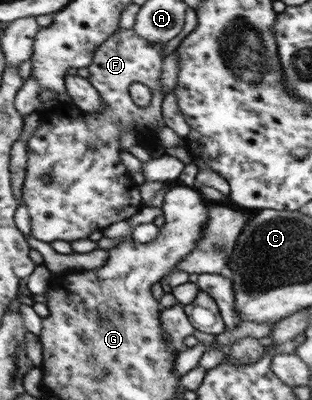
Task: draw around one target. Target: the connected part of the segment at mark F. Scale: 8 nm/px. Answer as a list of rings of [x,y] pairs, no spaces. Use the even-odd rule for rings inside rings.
[[[133,28],[116,30],[96,50],[92,62],[86,67],[90,75],[87,79],[99,92],[102,105],[101,112],[91,114],[77,107],[72,101],[60,101],[49,108],[39,111],[40,126],[27,139],[26,181],[22,187],[22,201],[27,206],[30,217],[31,238],[51,243],[51,241],[77,241],[87,239],[94,231],[102,231],[112,223],[123,221],[134,216],[143,207],[139,187],[141,180],[131,177],[126,165],[119,156],[120,135],[129,130],[133,132],[138,143],[145,149],[161,146],[155,129],[165,125],[162,118],[161,103],[167,93],[160,84],[162,70],[163,45],[151,43],[138,35]],[[133,83],[143,83],[152,92],[152,99],[147,107],[137,106],[129,95],[129,87]],[[43,175],[49,175],[53,183],[45,185],[41,181]]]

